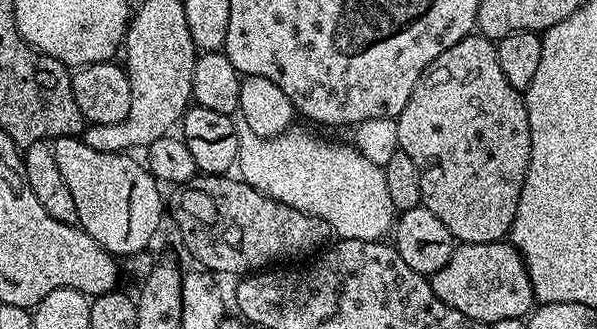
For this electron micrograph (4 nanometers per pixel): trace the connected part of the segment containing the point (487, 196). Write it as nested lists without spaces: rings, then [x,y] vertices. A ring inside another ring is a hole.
[[[471,35],[460,39],[460,43],[448,47],[448,51],[441,53],[420,75],[416,87],[412,87],[412,95],[408,99],[404,111],[400,111],[396,120],[398,123],[399,150],[406,153],[408,159],[412,159],[412,163],[416,163],[416,171],[420,171],[422,204],[426,206],[428,211],[432,211],[432,215],[436,215],[436,219],[440,219],[440,223],[444,223],[444,227],[448,227],[448,231],[452,231],[455,242],[475,245],[476,243],[492,243],[493,241],[503,240],[509,234],[512,223],[516,219],[516,207],[520,203],[524,179],[528,175],[530,128],[528,127],[528,111],[523,94],[514,89],[512,83],[508,83],[508,79],[504,79],[504,70],[500,67],[497,44],[488,37]]]

